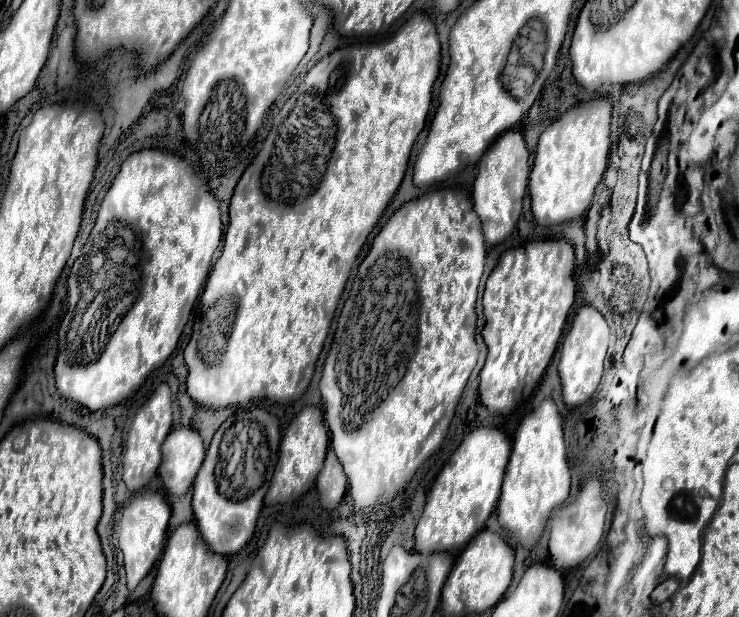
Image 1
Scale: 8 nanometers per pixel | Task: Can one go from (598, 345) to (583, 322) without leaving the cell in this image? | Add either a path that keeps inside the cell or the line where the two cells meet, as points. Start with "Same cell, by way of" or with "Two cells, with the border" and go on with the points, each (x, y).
Same cell, by way of (594, 335)

